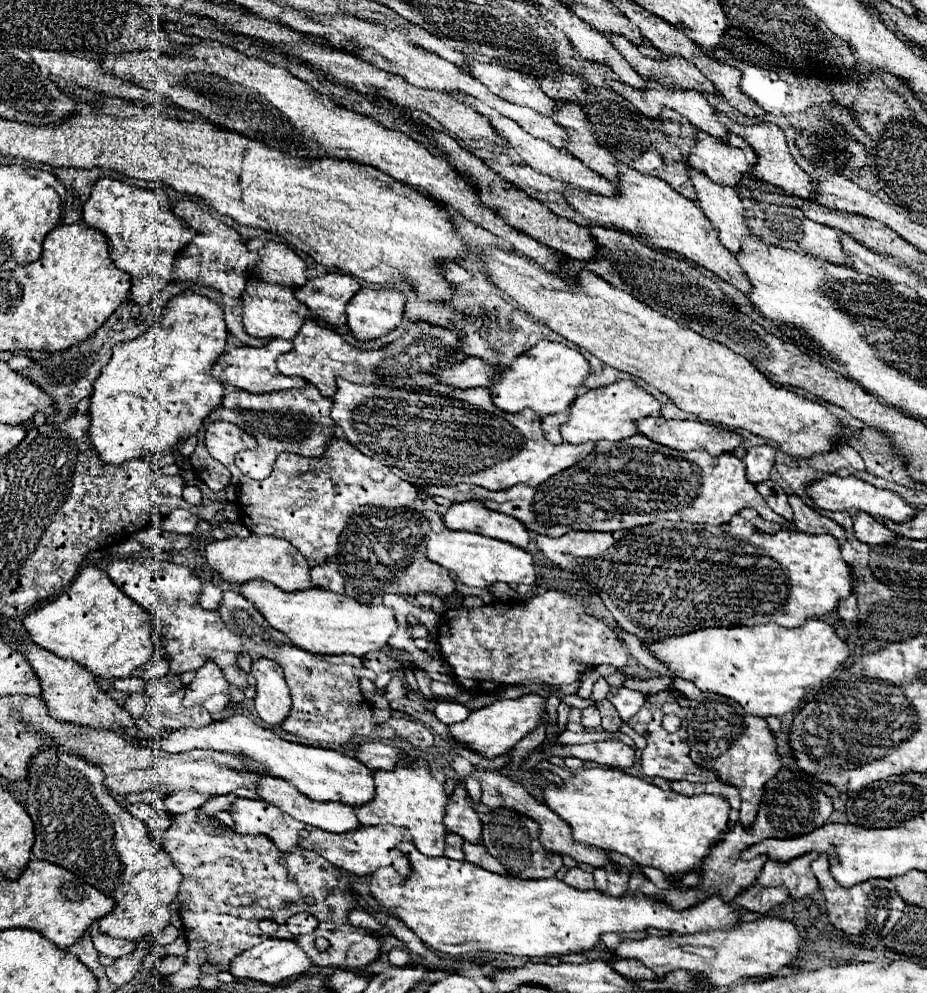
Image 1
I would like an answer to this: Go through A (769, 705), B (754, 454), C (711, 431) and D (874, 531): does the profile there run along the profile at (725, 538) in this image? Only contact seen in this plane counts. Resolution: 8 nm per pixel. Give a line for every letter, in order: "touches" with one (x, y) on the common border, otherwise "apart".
A: touches (731, 625)
B: apart
C: apart
D: apart

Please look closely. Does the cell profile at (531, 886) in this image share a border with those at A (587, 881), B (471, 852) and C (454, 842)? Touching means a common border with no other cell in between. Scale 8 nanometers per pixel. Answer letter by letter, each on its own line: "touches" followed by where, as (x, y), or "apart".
A: touches (575, 887)
B: touches (485, 868)
C: touches (454, 859)

